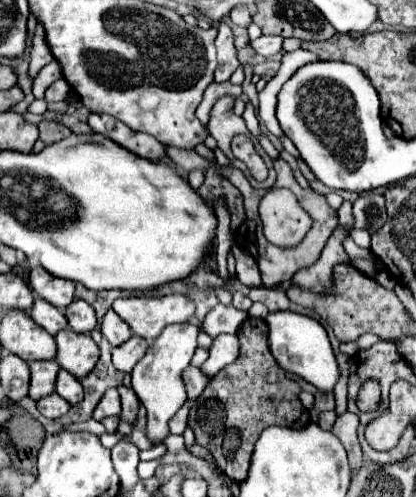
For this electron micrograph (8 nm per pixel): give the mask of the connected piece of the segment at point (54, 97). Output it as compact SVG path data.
M57 79L55 83L51 83L49 87L47 87L47 91L45 91L45 101L49 103L49 101L63 101L63 99L67 99L67 93L71 91L71 87L69 87L69 83L65 81L65 79Z

